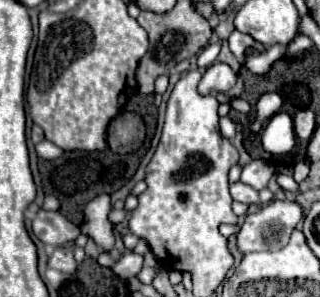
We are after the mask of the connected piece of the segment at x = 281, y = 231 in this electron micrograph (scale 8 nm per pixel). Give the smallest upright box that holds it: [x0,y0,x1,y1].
[237,201,301,253]

